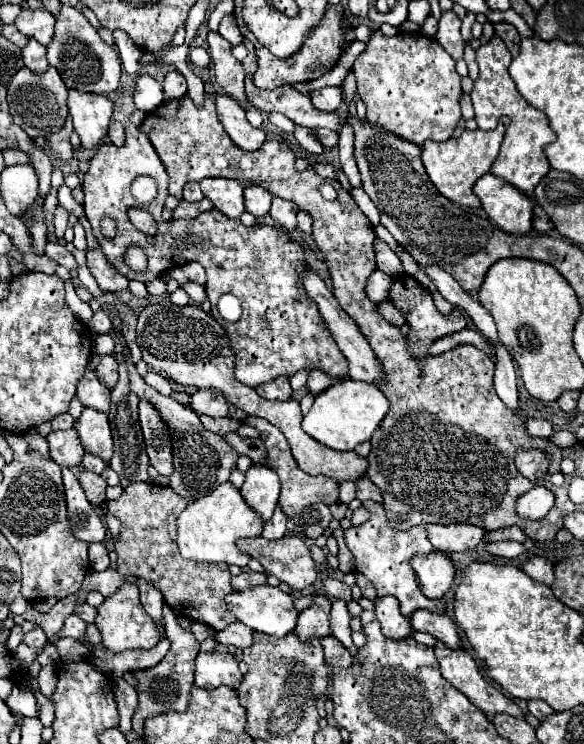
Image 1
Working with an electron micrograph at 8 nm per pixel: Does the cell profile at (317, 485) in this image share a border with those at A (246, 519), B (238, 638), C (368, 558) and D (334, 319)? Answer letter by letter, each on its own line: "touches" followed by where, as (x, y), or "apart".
A: apart
B: apart
C: apart
D: apart

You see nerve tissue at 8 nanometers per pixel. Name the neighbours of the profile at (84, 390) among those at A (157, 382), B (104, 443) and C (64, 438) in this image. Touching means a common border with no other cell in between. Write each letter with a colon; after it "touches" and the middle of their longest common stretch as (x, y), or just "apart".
A: apart
B: touches (96, 409)
C: apart

